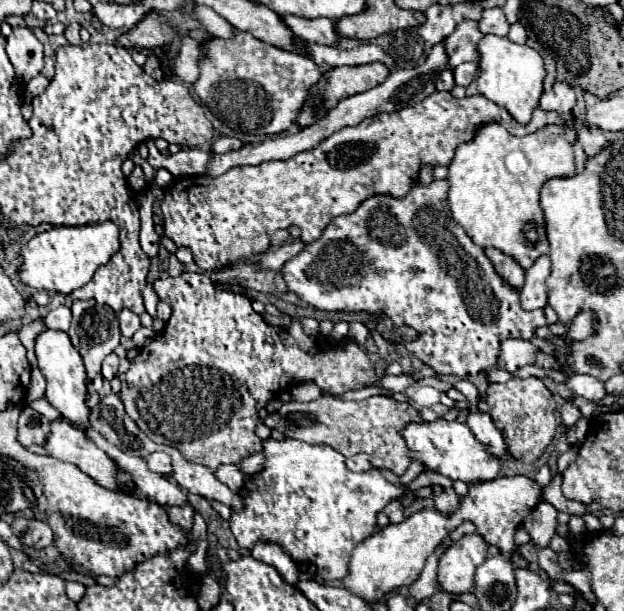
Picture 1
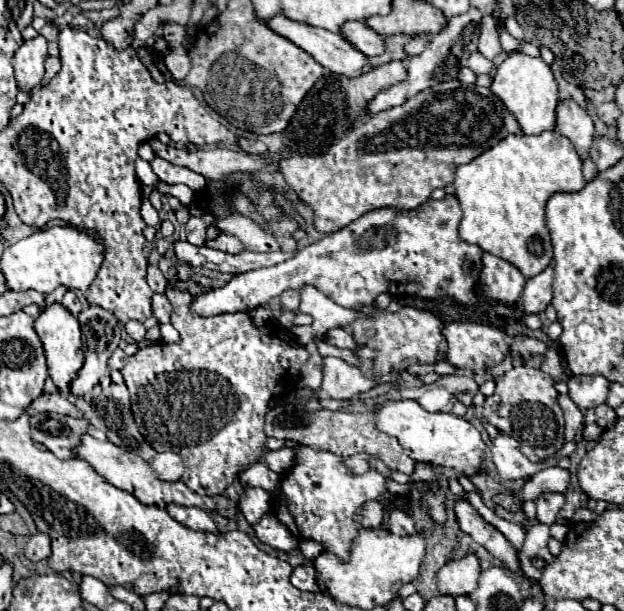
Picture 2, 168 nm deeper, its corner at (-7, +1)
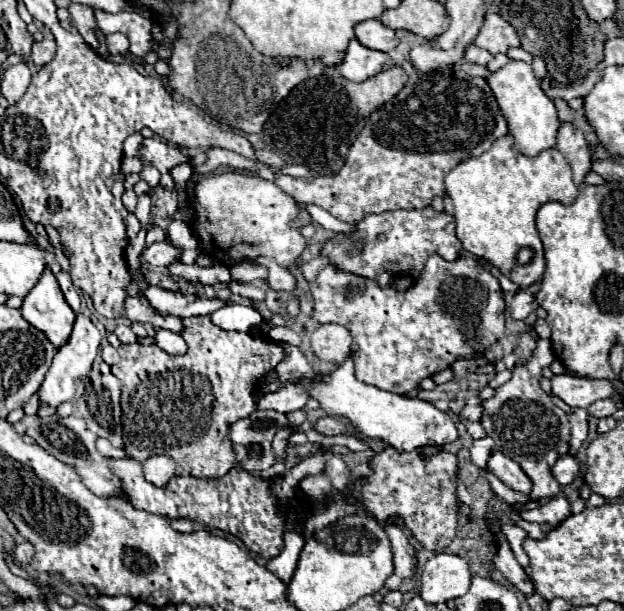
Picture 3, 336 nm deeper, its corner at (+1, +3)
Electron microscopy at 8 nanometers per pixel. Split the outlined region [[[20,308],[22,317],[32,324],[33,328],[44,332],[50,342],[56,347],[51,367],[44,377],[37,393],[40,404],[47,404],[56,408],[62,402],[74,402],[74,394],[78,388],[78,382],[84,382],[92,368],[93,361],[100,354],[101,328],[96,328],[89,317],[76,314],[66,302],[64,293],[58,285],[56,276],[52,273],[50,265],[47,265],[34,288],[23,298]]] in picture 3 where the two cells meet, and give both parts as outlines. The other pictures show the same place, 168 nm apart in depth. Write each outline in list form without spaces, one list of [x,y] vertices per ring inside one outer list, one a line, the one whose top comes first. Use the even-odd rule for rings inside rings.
[[[50,265],[23,299],[20,311],[24,320],[44,332],[56,349],[63,347],[70,337],[77,314],[66,302]]]
[[[77,314],[70,337],[56,351],[51,367],[44,377],[37,393],[40,404],[47,404],[56,408],[62,402],[74,402],[74,394],[78,388],[78,382],[84,382],[92,368],[93,361],[100,354],[101,328],[94,326],[96,322],[83,314]]]

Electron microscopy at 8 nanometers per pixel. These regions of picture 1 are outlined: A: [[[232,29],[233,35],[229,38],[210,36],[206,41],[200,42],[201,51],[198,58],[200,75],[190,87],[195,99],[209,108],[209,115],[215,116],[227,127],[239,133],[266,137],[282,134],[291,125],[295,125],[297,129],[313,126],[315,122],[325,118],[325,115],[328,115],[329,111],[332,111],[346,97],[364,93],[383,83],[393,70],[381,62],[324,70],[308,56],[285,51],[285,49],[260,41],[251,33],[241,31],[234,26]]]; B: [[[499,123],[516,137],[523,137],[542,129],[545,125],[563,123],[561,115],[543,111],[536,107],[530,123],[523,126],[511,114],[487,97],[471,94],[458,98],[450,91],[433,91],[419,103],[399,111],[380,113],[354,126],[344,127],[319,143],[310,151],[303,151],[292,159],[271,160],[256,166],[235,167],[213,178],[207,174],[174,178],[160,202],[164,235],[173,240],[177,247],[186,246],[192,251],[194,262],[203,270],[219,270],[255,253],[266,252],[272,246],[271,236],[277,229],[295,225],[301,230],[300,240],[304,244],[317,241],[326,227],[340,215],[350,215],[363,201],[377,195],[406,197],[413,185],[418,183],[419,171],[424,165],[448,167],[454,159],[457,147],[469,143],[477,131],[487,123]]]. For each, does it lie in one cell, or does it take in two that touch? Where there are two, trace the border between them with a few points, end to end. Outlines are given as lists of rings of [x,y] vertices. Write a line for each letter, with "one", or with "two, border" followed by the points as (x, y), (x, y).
A: two, border (324, 70), (306, 92), (295, 119), (295, 124)
B: one

